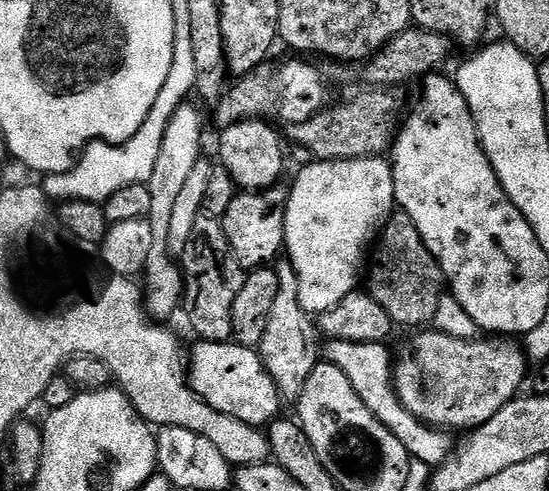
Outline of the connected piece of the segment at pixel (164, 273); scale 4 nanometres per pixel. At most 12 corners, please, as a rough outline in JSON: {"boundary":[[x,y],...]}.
{"boundary":[[174,111],[147,186],[154,231],[142,285],[149,318],[182,305],[184,274],[169,244],[174,202],[202,160],[204,121]]}

